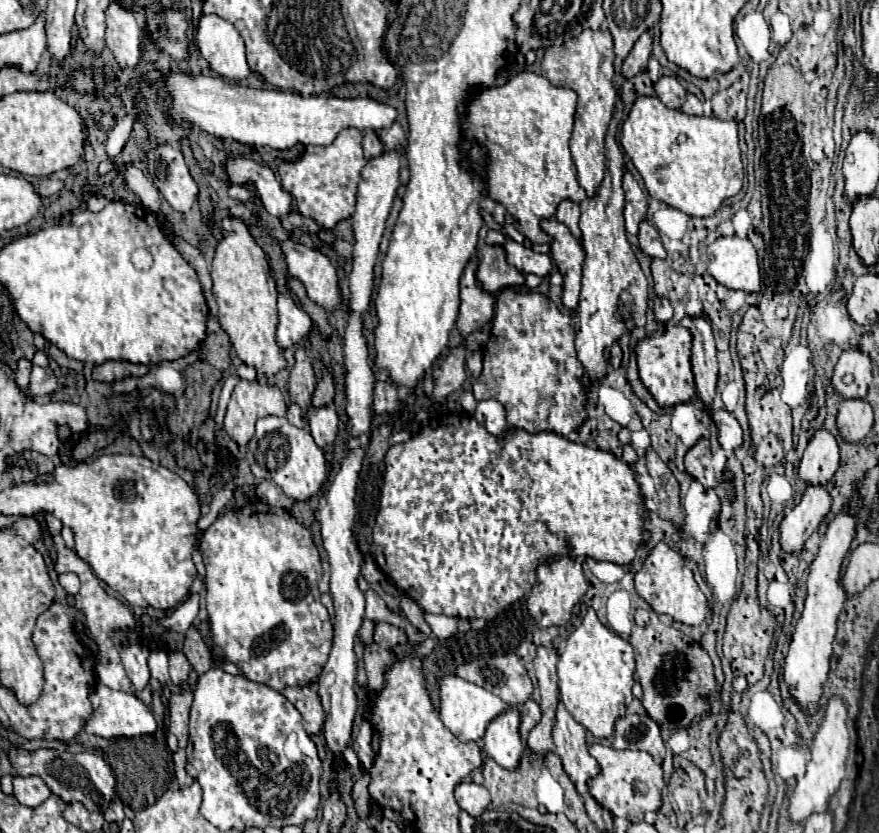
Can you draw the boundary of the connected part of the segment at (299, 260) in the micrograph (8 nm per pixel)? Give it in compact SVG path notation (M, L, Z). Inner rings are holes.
M290 237L276 239L280 243L290 277L304 283L308 297L324 309L334 309L340 303L340 287L336 267L316 249L310 249Z

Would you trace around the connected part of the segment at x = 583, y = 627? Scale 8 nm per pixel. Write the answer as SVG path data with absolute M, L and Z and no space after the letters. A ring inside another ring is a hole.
M590 607L582 623L568 637L566 647L558 661L558 687L560 701L566 705L568 713L582 723L594 737L610 737L614 733L614 721L620 715L620 705L626 699L633 699L634 649L632 645L612 633L596 617Z

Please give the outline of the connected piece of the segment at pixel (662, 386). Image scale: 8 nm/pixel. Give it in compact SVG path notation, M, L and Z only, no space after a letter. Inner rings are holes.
M668 325L664 333L646 337L636 345L640 379L648 387L648 391L654 395L656 403L664 409L674 407L676 403L692 401L696 397L690 351L692 351L692 333L682 325Z

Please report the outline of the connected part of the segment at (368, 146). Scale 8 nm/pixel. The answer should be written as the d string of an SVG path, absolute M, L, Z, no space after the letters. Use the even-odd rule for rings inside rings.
M374 131L364 133L364 143L362 145L364 145L364 157L366 159L374 159L374 157L380 157L384 153L384 145Z

